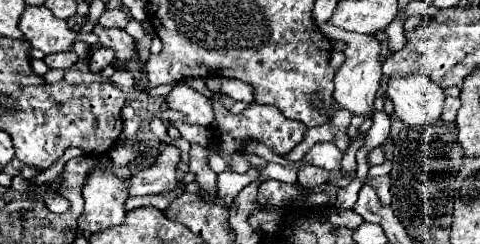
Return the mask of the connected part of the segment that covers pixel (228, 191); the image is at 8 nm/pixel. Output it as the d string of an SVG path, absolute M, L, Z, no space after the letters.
M253 154L246 155L254 168L251 168L246 174L232 174L232 171L225 170L217 176L217 195L228 206L234 202L237 194L249 183L257 180L259 177L259 168L263 164L267 164L263 158L253 156Z

